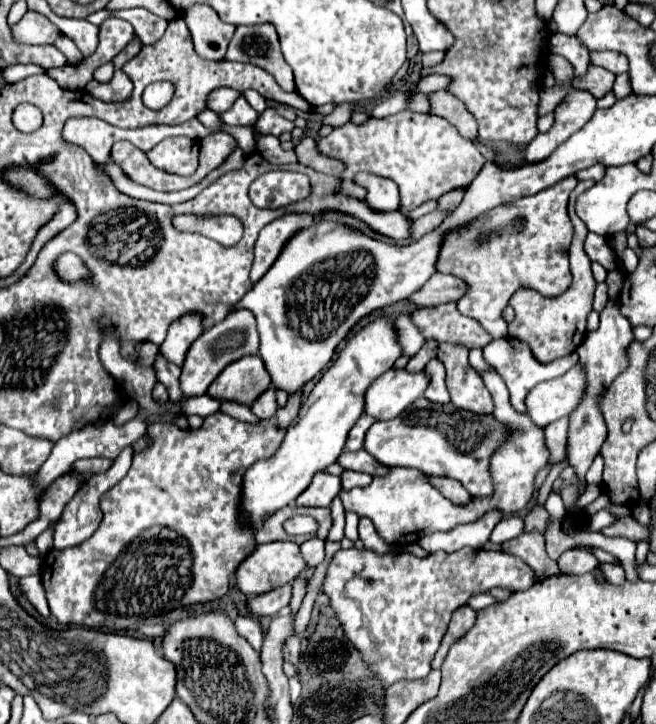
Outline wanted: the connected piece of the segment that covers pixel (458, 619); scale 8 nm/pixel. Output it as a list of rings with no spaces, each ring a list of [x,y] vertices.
[[[461,606],[457,608],[457,612],[453,614],[451,622],[449,622],[449,628],[447,628],[447,634],[443,636],[443,642],[441,642],[441,648],[437,650],[437,656],[433,658],[433,668],[441,668],[451,644],[455,644],[461,636],[467,634],[467,630],[475,624],[477,612],[469,606]]]

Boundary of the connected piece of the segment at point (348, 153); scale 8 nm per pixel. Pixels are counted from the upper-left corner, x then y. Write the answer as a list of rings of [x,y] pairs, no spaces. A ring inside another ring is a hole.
[[[401,110],[381,120],[369,118],[365,124],[347,122],[335,128],[329,136],[321,138],[317,142],[317,150],[319,154],[345,164],[339,176],[339,192],[345,196],[357,200],[365,198],[365,188],[353,182],[353,176],[359,170],[393,180],[399,188],[399,212],[403,214],[421,206],[423,202],[439,200],[451,190],[467,190],[487,162],[475,142],[463,138],[445,118],[411,110]]]

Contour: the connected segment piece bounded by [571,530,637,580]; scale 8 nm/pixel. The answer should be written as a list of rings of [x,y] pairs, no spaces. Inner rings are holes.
[[[577,532],[571,536],[581,538],[579,544],[589,544],[595,548],[601,548],[605,552],[611,552],[613,556],[617,556],[621,560],[621,566],[625,568],[627,580],[637,580],[635,574],[635,542],[627,540],[627,538],[607,538],[607,536],[595,536],[597,532]]]

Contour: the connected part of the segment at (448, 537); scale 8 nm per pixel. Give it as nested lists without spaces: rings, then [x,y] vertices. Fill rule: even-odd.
[[[493,510],[493,512],[487,512],[485,516],[481,516],[479,520],[471,522],[471,524],[463,524],[463,526],[457,526],[453,528],[451,532],[435,532],[435,534],[427,534],[419,540],[419,546],[427,552],[437,552],[437,550],[445,550],[445,552],[453,552],[453,550],[461,550],[463,546],[473,546],[473,548],[481,548],[495,524],[499,524],[503,516]]]

